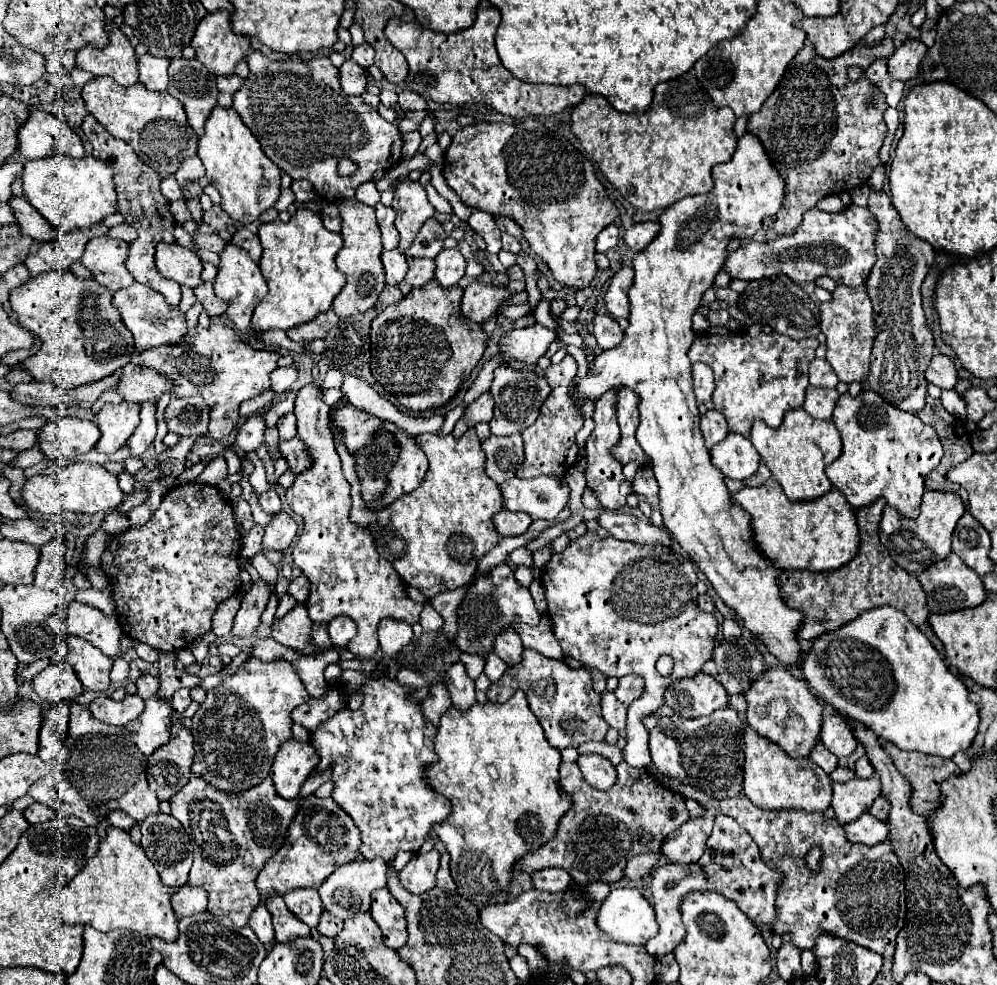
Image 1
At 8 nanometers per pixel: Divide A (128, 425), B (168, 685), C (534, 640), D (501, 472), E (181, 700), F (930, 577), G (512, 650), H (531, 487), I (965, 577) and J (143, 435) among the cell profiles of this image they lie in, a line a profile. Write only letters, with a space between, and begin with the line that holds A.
A
B
C
D
E
F I
G
H
J

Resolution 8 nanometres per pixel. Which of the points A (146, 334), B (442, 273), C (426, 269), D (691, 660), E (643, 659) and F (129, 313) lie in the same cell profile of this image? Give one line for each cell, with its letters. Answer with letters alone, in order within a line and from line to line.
A F
B
C
D E

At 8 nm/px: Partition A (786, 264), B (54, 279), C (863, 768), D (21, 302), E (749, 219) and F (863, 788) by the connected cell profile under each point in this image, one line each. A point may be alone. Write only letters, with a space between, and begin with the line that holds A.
A
B D
C
E
F

